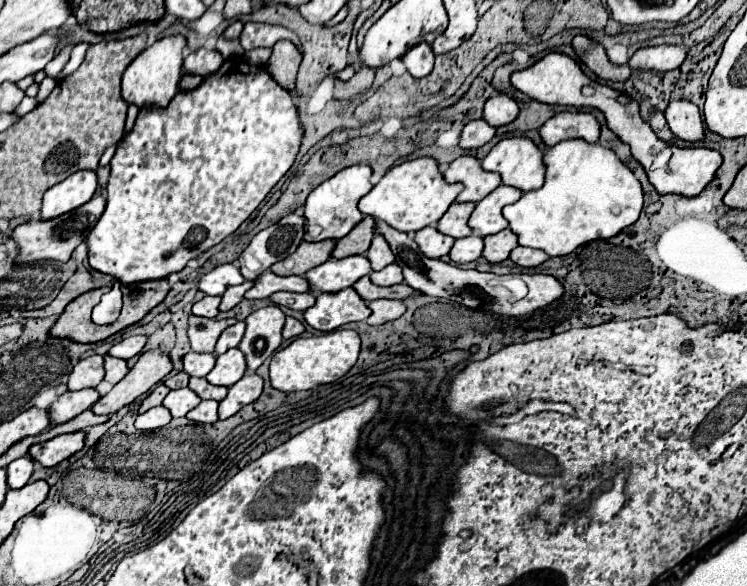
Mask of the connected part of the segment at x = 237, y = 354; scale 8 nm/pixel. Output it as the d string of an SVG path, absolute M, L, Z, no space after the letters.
M231 348L217 358L215 368L207 374L207 380L213 386L229 388L237 380L241 380L243 374L245 374L245 356L239 348Z

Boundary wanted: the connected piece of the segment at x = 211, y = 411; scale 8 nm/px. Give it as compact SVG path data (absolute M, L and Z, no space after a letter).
M203 400L197 408L187 412L187 418L197 424L213 424L217 422L217 402L215 400Z

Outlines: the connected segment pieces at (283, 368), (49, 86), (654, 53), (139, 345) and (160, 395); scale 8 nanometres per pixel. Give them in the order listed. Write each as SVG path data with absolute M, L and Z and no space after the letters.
M333 330L327 334L311 336L311 338L295 338L287 348L281 348L271 358L271 386L279 392L299 392L299 390L311 390L321 384L337 382L341 376L345 376L359 356L361 338L353 330Z
M45 78L41 84L39 84L39 92L37 92L37 104L41 104L49 94L51 94L51 90L55 88L55 78Z
M653 46L635 52L635 56L629 60L629 66L635 70L669 72L679 68L685 58L687 58L687 48L683 46Z
M131 336L131 338L125 338L121 342L117 342L115 346L111 346L111 350L107 352L109 356L113 358L121 358L121 360L129 360L137 354L141 354L143 346L145 346L147 338L145 336Z
M157 384L157 386L151 390L151 394L141 402L141 406L139 406L139 414L147 412L147 410L149 410L149 408L153 408L153 406L161 406L163 398L167 396L167 392L169 392L169 388L167 388L167 386Z

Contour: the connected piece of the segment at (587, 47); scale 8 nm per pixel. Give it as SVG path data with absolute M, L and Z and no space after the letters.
M575 36L573 38L573 50L577 54L577 58L591 70L595 72L599 78L603 80L613 80L613 82L625 82L631 76L631 70L627 64L617 66L611 64L603 46L593 42L587 36Z

